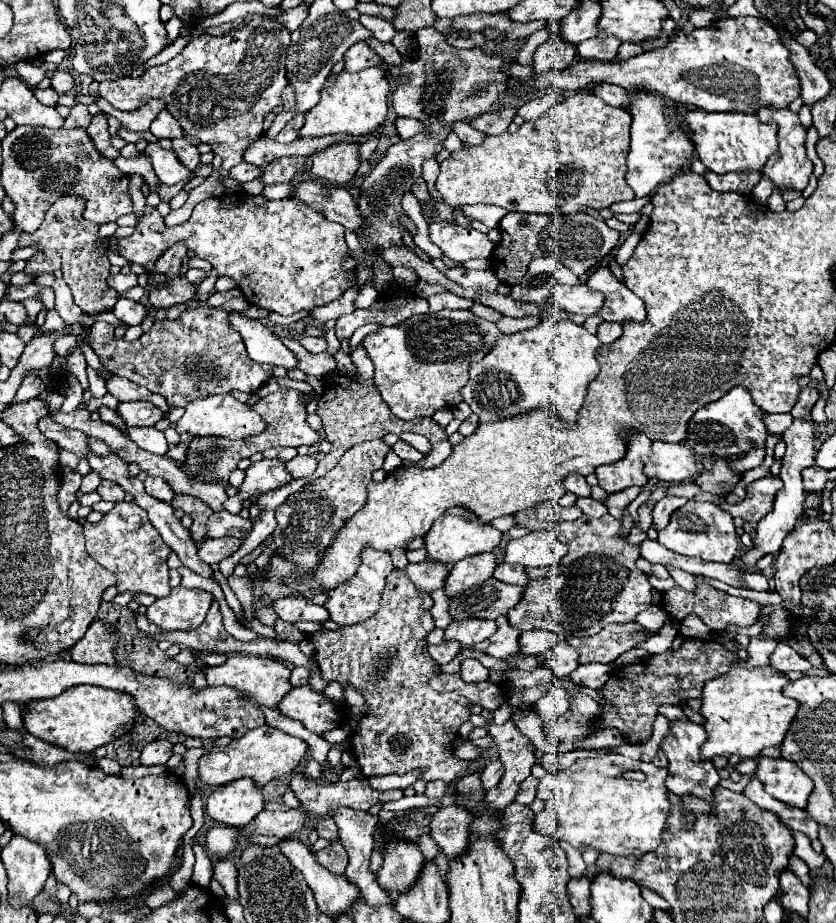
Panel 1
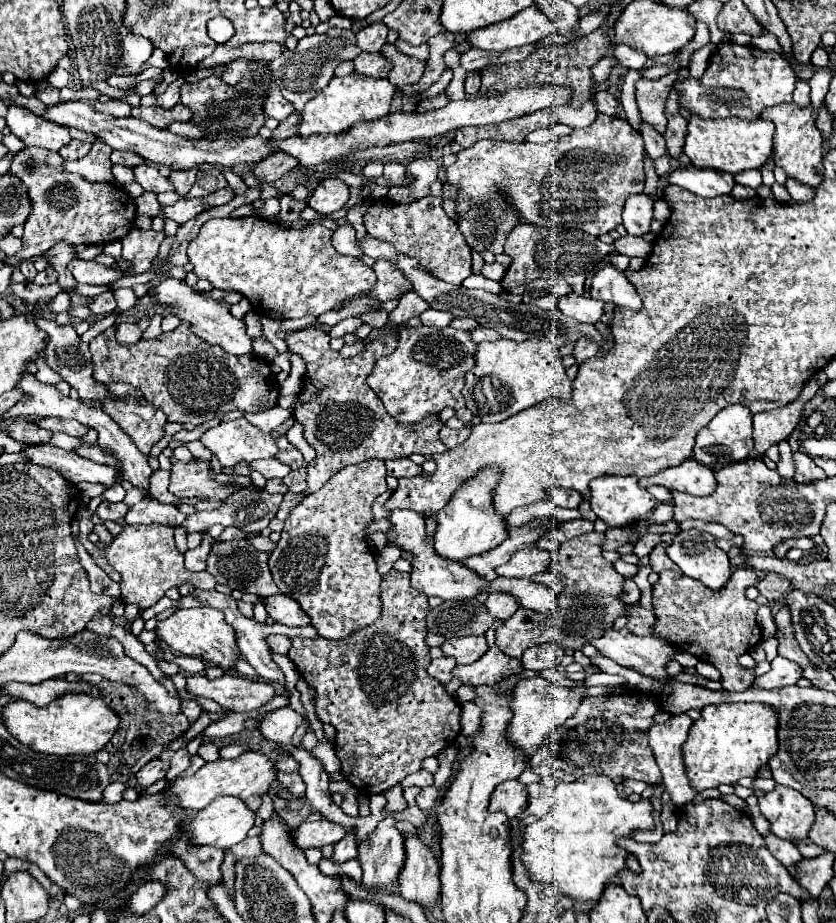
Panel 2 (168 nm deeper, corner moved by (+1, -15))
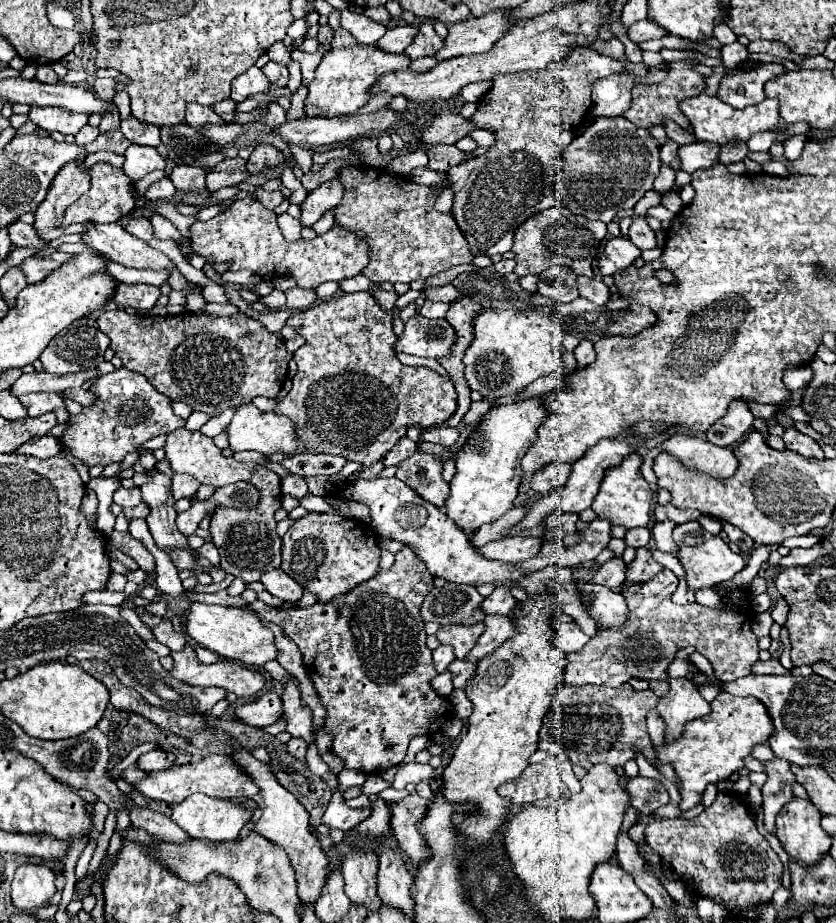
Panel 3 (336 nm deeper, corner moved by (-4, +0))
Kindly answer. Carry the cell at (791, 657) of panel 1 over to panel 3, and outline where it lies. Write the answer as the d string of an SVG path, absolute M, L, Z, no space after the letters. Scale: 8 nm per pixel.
M769 658L769 660L765 660L765 662L757 660L757 662L753 664L753 674L789 674L789 672L791 672L791 670L783 668L777 658Z

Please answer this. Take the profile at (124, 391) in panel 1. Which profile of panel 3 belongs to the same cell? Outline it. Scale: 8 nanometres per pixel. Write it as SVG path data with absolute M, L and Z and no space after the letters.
M85 316L81 320L75 320L65 330L61 330L49 342L49 346L43 350L39 360L43 362L45 372L51 372L51 374L73 374L73 372L81 372L81 370L93 370L103 362L103 354L105 354L107 346L109 346L109 338L97 328L95 318Z

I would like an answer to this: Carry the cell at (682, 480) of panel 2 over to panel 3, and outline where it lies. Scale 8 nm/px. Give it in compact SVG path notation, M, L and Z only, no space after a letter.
M675 434L661 442L661 452L675 456L687 470L701 472L711 478L727 478L737 468L731 448L715 446L703 438Z

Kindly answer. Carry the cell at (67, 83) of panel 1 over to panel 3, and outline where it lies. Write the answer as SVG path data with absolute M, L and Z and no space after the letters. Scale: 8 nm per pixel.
M37 66L37 76L39 82L47 82L47 84L55 84L59 82L59 76L55 74L55 70L51 66Z

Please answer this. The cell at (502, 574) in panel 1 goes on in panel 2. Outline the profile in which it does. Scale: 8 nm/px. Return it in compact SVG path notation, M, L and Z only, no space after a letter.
M492 593L492 595L486 599L486 607L488 607L490 615L494 615L496 619L506 621L508 617L512 617L512 615L516 613L516 609L518 609L520 605L516 603L516 599L512 599L512 595Z

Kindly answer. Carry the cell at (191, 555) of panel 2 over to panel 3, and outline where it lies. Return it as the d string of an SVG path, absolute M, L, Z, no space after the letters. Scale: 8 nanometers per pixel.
M203 544L203 546L197 550L197 556L209 560L211 564L219 564L219 552L217 552L217 548L215 548L213 544Z

